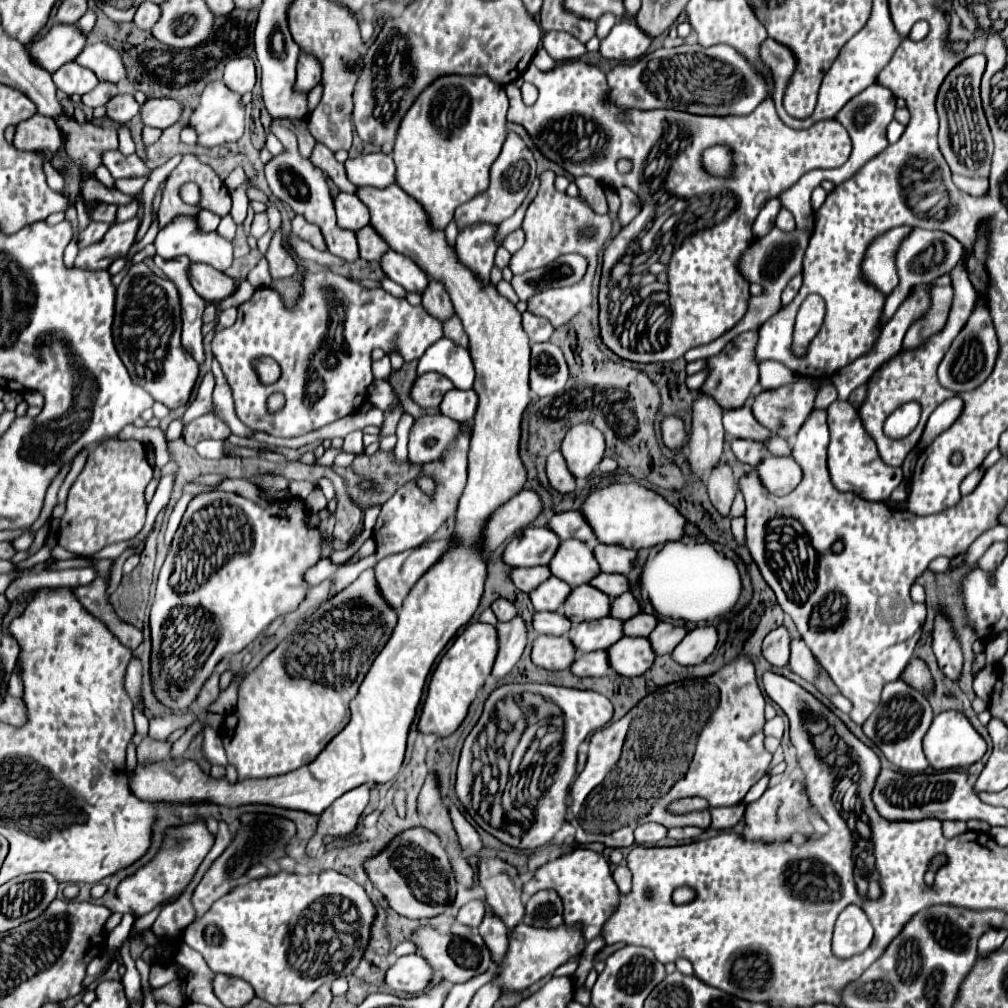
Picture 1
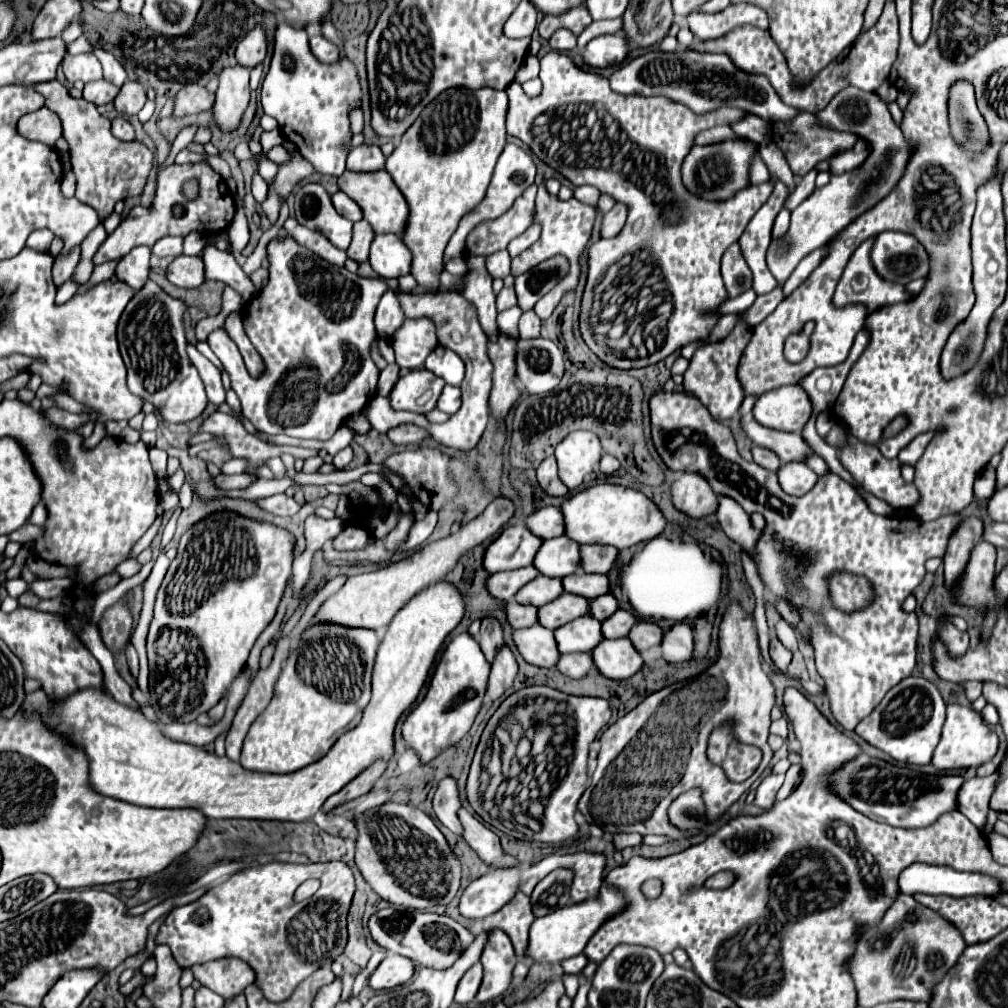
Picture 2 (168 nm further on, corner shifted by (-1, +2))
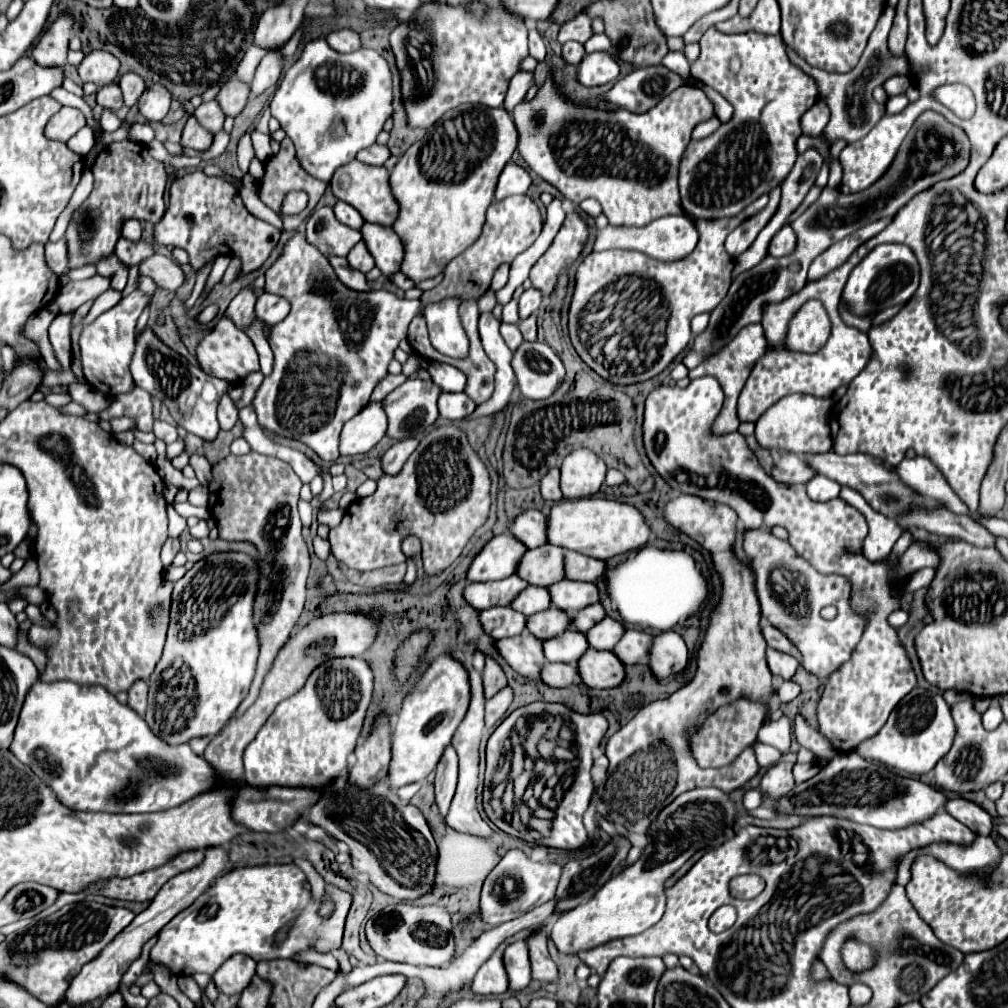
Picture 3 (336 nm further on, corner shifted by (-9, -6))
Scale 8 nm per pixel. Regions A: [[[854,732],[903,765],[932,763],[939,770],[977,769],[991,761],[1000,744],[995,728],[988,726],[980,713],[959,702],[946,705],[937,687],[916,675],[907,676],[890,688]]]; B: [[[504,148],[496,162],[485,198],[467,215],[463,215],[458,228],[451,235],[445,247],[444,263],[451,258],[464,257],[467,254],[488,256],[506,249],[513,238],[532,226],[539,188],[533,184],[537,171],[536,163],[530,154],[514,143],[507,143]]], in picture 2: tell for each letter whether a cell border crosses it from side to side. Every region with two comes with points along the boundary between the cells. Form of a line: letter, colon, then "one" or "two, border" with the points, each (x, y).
A: two, border (946, 705), (940, 736), (931, 755), (932, 762)
B: two, border (533, 184), (501, 215), (494, 219), (483, 220), (466, 236), (464, 255)

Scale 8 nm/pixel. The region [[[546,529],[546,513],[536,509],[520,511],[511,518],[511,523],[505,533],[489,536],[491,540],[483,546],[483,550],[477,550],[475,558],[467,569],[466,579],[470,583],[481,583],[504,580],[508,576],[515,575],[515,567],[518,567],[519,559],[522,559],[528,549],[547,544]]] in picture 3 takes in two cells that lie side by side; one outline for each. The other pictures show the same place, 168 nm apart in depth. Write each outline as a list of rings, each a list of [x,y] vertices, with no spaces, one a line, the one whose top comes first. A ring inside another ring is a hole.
[[[528,509],[520,511],[511,518],[506,532],[519,540],[527,549],[532,549],[547,544],[546,529],[546,513],[536,509]]]
[[[507,532],[489,538],[467,569],[466,579],[470,583],[504,580],[515,575],[519,559],[527,553],[527,547]]]

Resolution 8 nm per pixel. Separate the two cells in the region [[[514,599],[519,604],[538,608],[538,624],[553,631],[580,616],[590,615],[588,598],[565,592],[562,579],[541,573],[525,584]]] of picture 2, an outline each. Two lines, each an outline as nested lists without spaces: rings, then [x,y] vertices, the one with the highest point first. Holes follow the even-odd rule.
[[[540,573],[535,580],[531,580],[523,586],[515,594],[514,599],[519,604],[533,605],[540,608],[540,606],[549,604],[549,602],[561,596],[563,591],[562,579],[547,577]]]
[[[563,591],[561,596],[538,608],[538,624],[554,631],[580,616],[590,615],[590,606],[588,598]]]

